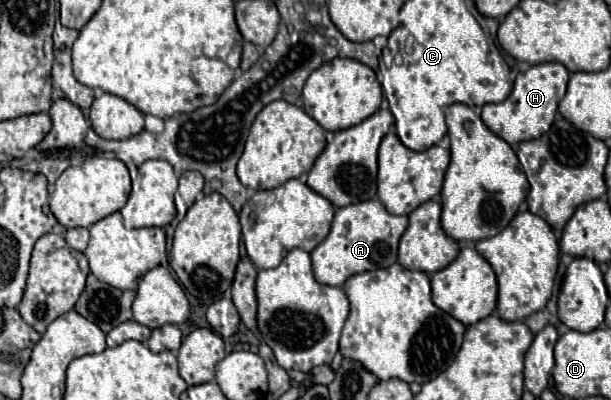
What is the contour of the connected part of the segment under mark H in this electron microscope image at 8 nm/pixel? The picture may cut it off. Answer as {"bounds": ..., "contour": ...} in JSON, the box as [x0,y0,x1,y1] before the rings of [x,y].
{"bounds":[481,63,569,145],"contour":[[[539,63],[539,65],[531,65],[527,71],[519,73],[517,79],[515,79],[515,85],[513,85],[513,91],[511,91],[511,101],[513,103],[507,97],[501,103],[485,105],[483,111],[481,111],[481,119],[483,119],[483,123],[497,137],[503,137],[511,145],[513,143],[521,143],[521,141],[539,139],[545,131],[549,131],[549,127],[555,121],[557,103],[565,95],[567,81],[569,81],[569,71],[561,63]]]}

